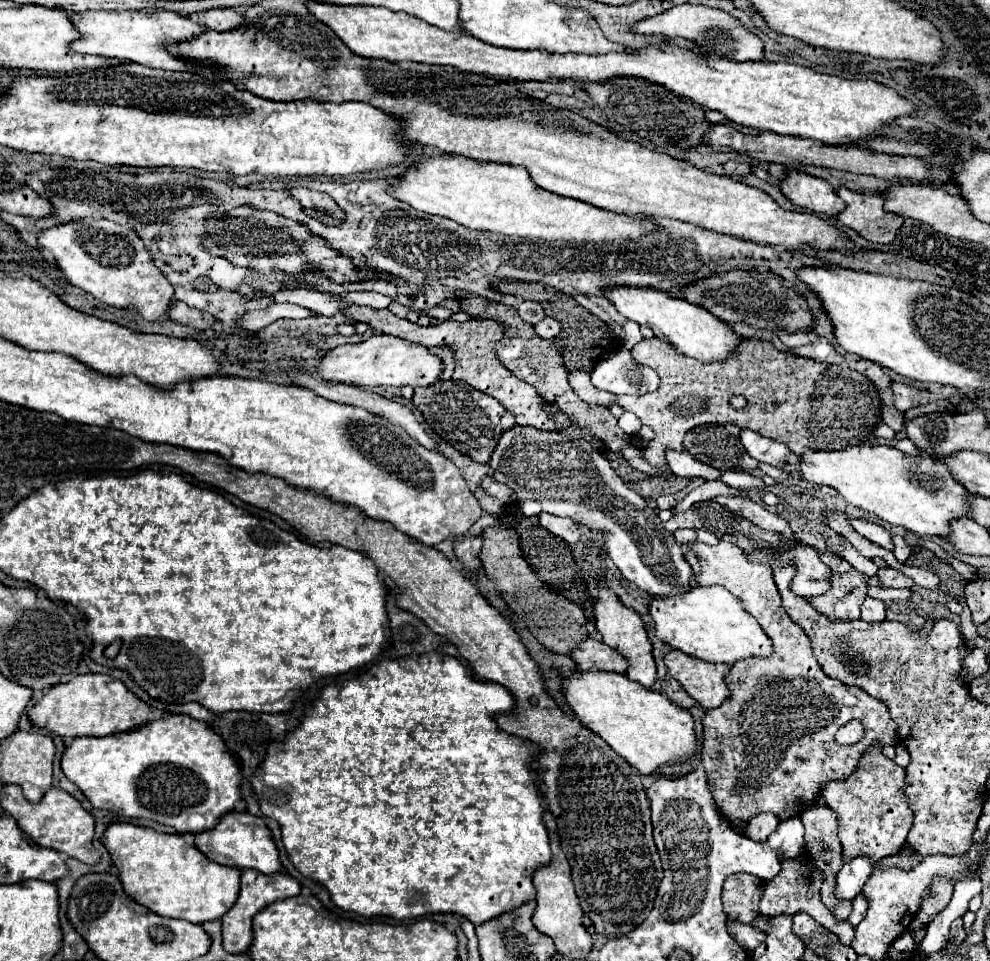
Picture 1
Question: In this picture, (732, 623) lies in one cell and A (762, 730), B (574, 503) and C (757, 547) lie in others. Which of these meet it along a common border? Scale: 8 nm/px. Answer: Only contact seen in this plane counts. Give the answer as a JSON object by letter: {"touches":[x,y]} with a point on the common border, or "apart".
{"A":{"touches":[752,617]},"B":{"touches":[671,595]},"C":"apart"}

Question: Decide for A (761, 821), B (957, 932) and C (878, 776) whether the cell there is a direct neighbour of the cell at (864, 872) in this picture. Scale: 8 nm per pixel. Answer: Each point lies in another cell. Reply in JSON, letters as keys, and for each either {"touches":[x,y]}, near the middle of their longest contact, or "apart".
{"A":"apart","B":"apart","C":{"touches":[858,856]}}

